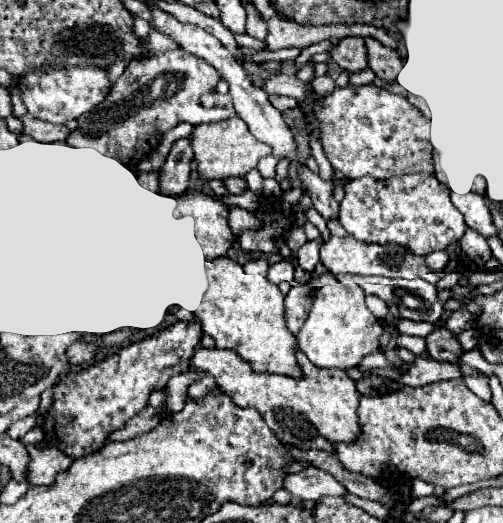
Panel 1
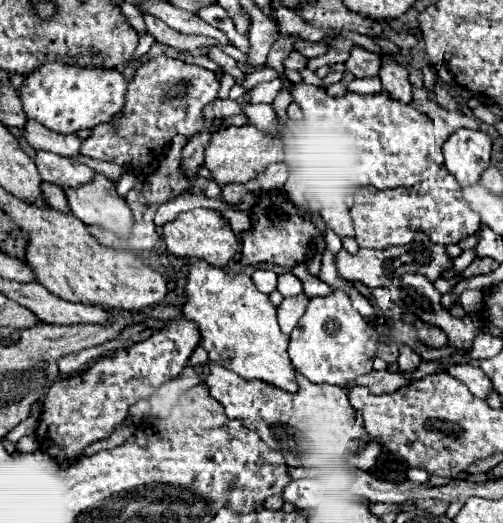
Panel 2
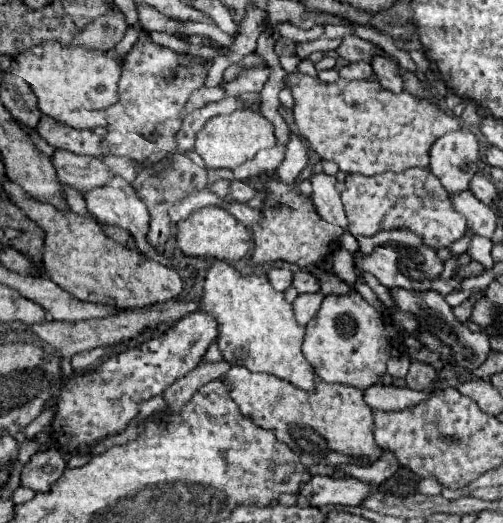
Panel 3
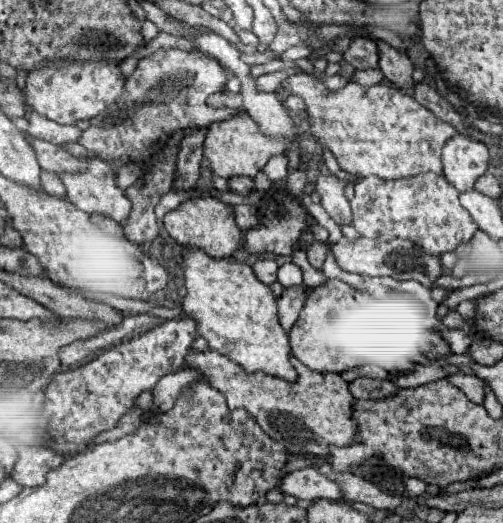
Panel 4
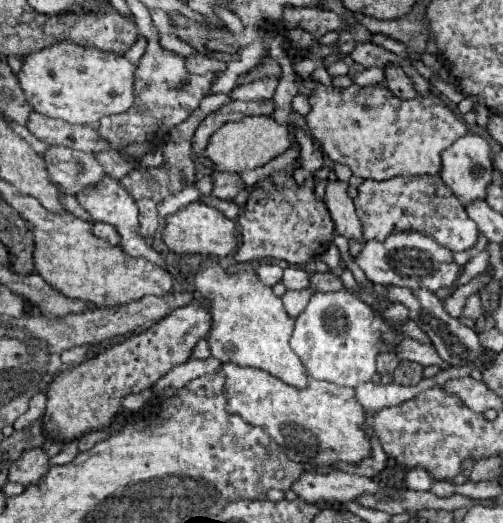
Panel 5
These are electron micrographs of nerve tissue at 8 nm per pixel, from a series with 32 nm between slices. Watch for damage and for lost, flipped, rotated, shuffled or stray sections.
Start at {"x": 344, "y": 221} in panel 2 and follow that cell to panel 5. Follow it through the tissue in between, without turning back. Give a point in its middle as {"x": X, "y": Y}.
{"x": 341, "y": 206}

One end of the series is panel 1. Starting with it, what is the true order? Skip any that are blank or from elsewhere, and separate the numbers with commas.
1, 4, 2, 3, 5

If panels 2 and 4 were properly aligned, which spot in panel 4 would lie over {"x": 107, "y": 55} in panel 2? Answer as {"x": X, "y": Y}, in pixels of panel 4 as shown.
{"x": 109, "y": 46}

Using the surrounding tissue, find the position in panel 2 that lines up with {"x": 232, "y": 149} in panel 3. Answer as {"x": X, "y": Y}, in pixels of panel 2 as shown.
{"x": 242, "y": 163}

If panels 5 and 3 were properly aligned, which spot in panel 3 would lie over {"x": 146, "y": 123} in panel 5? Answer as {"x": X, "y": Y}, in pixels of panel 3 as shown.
{"x": 134, "y": 118}

